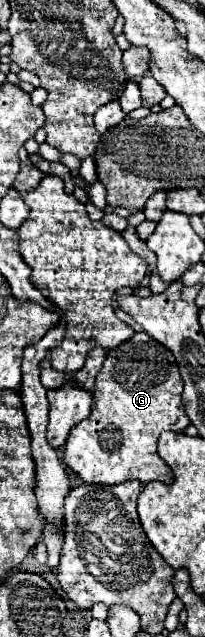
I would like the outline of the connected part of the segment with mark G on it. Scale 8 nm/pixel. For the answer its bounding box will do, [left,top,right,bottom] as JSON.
[63,333,189,485]

